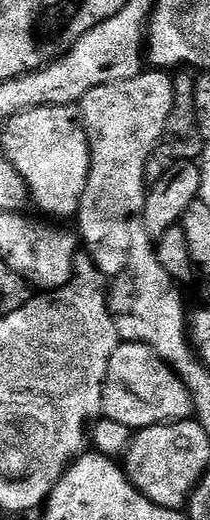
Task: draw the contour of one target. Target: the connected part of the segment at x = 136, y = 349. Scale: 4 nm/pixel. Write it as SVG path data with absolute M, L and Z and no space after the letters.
M123 342L113 352L103 385L102 417L117 420L117 424L125 424L132 432L138 432L146 426L188 421L194 412L187 385L175 375L171 365L160 360L150 348L136 342Z

